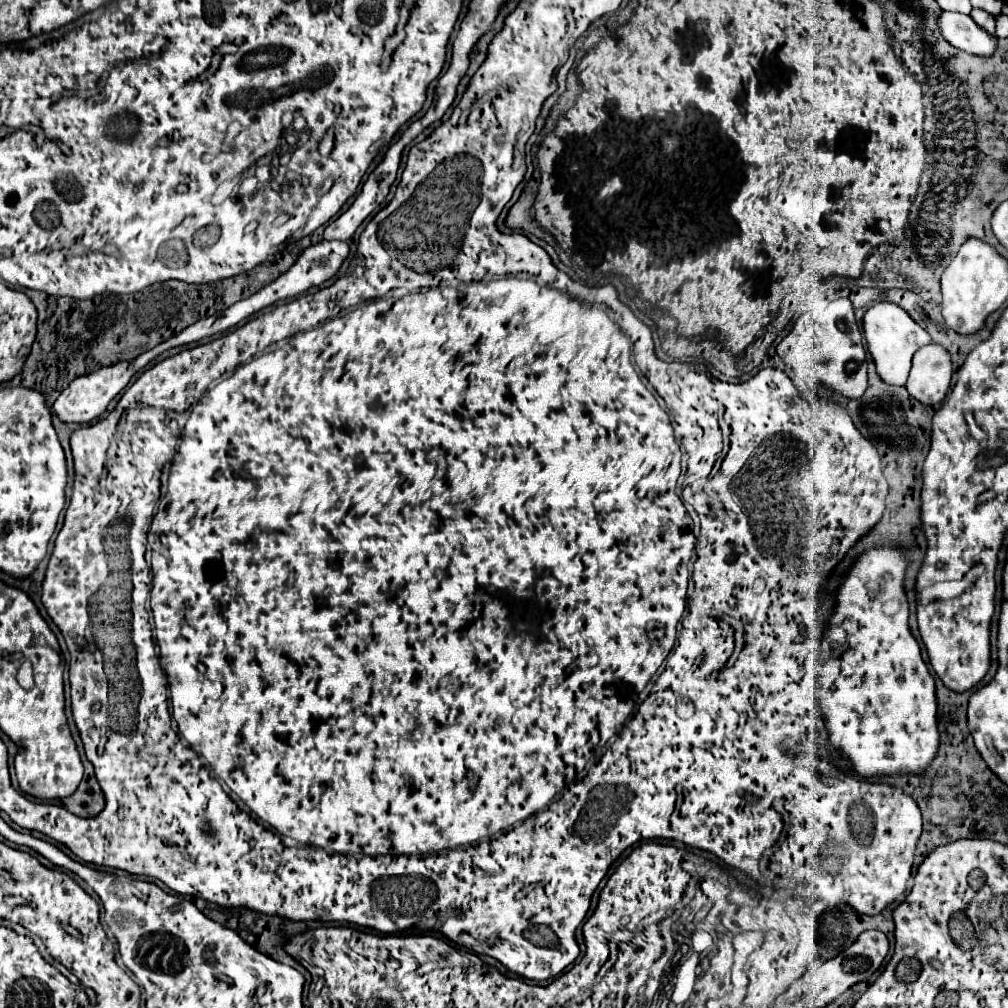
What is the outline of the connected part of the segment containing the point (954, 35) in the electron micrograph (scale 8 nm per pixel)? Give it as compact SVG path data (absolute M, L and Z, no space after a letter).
M941 13L937 25L943 39L965 53L991 57L997 47L997 37L979 29L979 25L975 25L975 21L969 15Z

